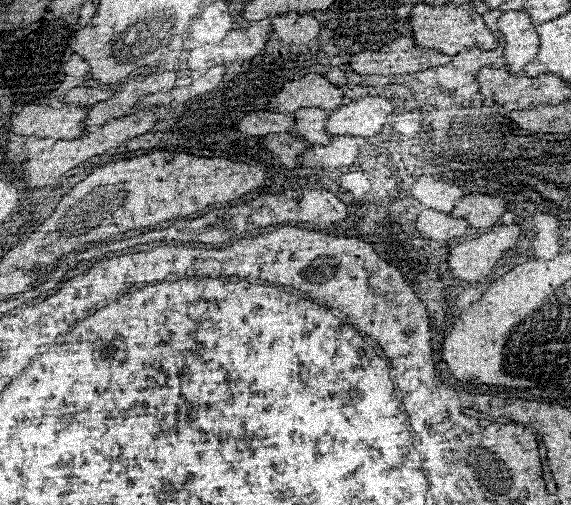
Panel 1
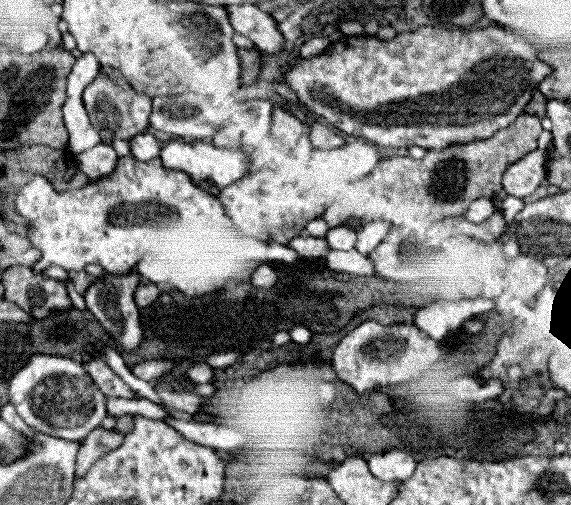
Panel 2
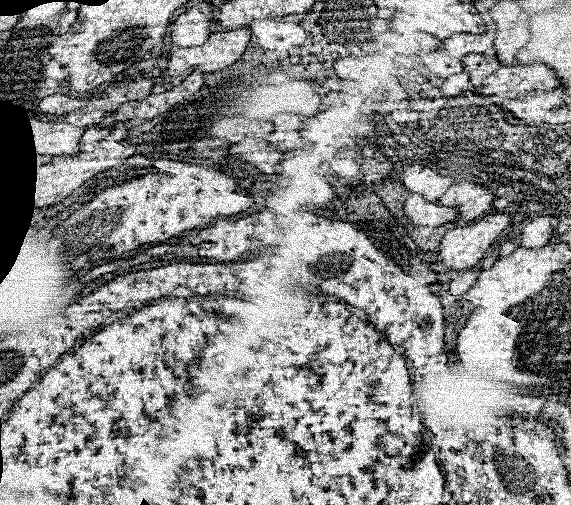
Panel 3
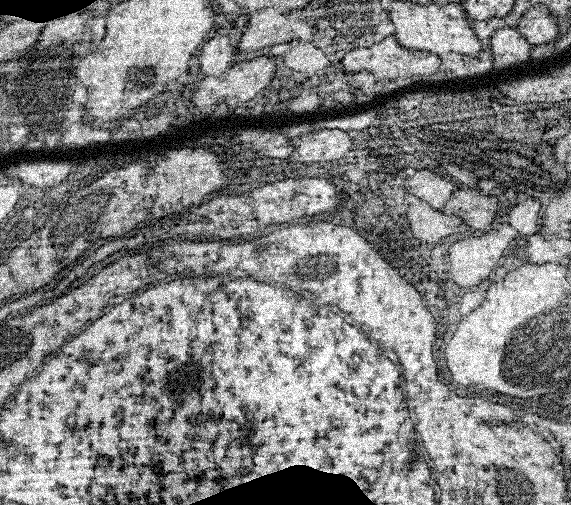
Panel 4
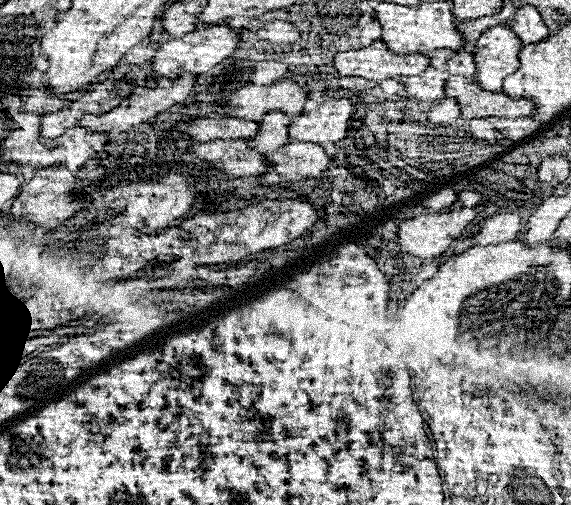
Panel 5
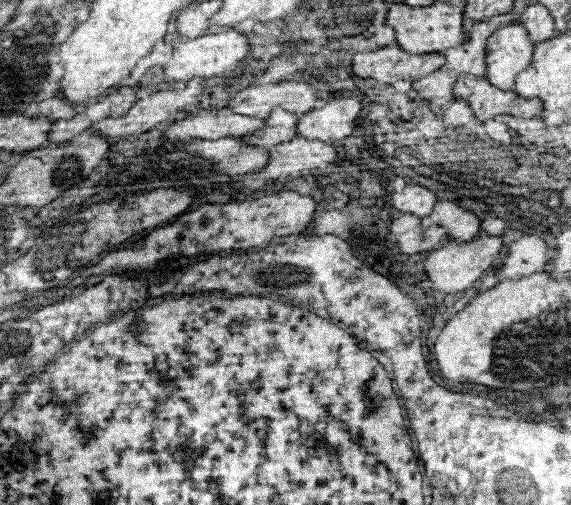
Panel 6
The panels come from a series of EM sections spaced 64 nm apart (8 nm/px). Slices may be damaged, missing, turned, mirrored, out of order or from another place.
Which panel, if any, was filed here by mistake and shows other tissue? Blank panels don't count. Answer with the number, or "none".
2

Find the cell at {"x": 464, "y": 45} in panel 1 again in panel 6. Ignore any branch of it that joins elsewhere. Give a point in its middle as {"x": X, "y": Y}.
{"x": 418, "y": 30}

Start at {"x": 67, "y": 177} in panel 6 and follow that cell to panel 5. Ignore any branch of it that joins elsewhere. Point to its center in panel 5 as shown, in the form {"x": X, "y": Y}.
{"x": 52, "y": 197}

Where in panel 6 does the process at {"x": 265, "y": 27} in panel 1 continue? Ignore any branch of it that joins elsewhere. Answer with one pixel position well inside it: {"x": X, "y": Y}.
{"x": 211, "y": 54}

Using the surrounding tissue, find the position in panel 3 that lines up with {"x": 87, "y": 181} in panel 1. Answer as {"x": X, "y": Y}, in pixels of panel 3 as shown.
{"x": 93, "y": 195}

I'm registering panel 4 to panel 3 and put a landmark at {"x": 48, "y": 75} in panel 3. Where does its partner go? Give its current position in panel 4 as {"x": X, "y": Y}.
{"x": 78, "y": 98}

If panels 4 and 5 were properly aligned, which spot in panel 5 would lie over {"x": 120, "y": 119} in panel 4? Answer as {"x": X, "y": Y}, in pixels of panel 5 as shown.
{"x": 87, "y": 83}

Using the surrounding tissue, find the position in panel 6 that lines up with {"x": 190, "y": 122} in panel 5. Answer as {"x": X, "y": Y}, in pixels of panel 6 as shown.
{"x": 205, "y": 119}

